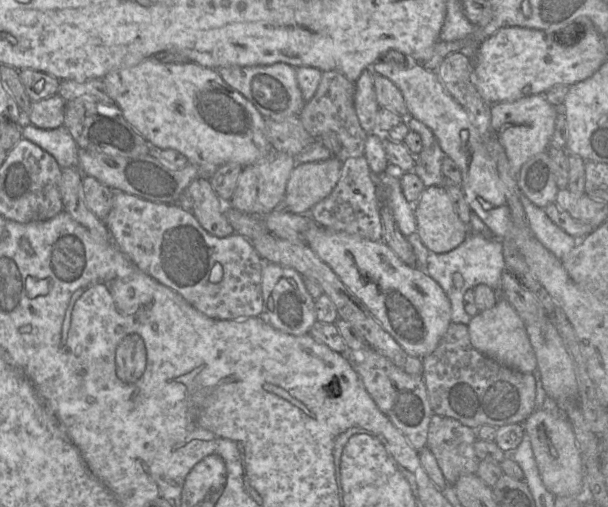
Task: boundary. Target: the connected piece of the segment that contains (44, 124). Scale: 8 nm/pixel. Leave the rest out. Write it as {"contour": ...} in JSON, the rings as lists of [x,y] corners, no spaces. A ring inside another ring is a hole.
{"contour":[[[59,94],[32,102],[27,121],[40,129],[56,129],[64,123],[65,104]]]}

